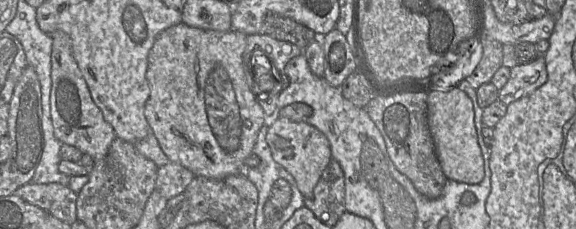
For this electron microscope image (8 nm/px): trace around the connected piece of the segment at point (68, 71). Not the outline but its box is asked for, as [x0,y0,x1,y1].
[51,30,116,162]

